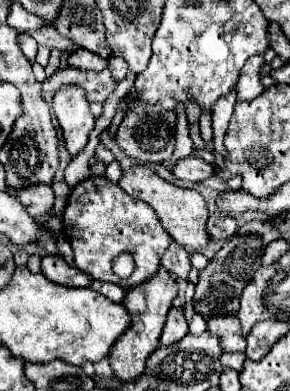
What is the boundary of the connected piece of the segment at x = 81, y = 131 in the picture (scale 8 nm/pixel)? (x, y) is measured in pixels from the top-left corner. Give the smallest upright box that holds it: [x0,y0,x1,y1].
[52,87,94,155]

